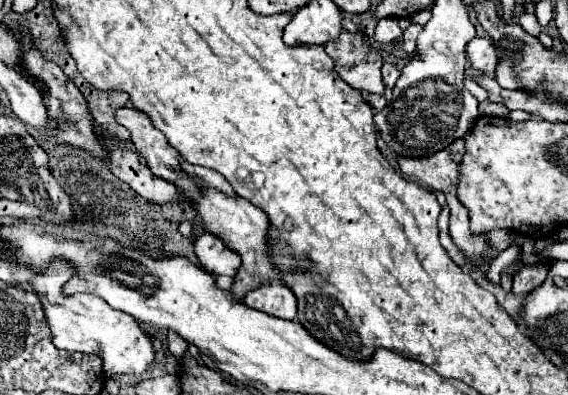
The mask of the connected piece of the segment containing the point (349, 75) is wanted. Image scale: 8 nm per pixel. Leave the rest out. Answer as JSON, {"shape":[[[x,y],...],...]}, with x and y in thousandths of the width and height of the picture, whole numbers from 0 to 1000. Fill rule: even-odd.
{"shape":[[[604,78],[597,99],[572,109],[572,129],[590,154],[590,180],[618,220],[678,241],[681,220],[671,200],[671,139],[643,84]]]}

